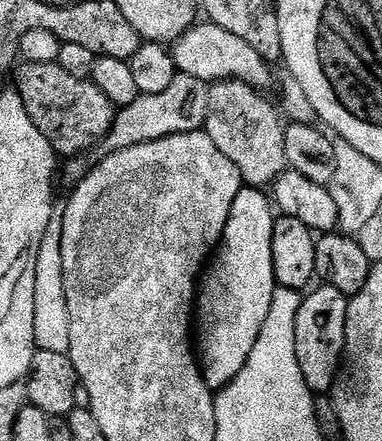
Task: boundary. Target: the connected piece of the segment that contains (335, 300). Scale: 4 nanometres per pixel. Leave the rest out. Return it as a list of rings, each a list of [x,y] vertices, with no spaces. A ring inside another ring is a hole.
[[[326,285],[317,287],[308,290],[302,296],[297,313],[295,340],[297,341],[297,361],[301,365],[301,373],[309,389],[313,393],[327,393],[334,385],[336,374],[343,362],[345,321],[349,299],[336,287]]]

